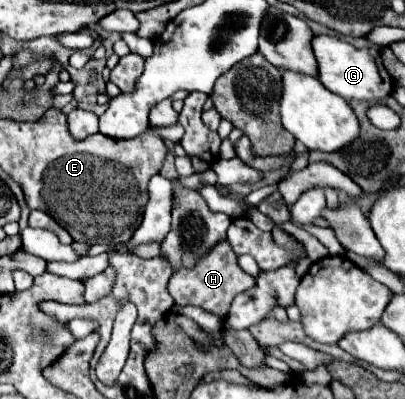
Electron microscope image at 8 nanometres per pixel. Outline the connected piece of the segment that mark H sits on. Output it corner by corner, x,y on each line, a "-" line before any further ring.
225,240
217,242
217,246
213,246
213,250
209,250
209,254
205,254
205,258
193,266
193,270
177,270
177,274
173,274
169,280
169,292
175,304
193,304
225,318
233,298
249,290
253,284
255,278
239,268
237,254
233,254
229,242

